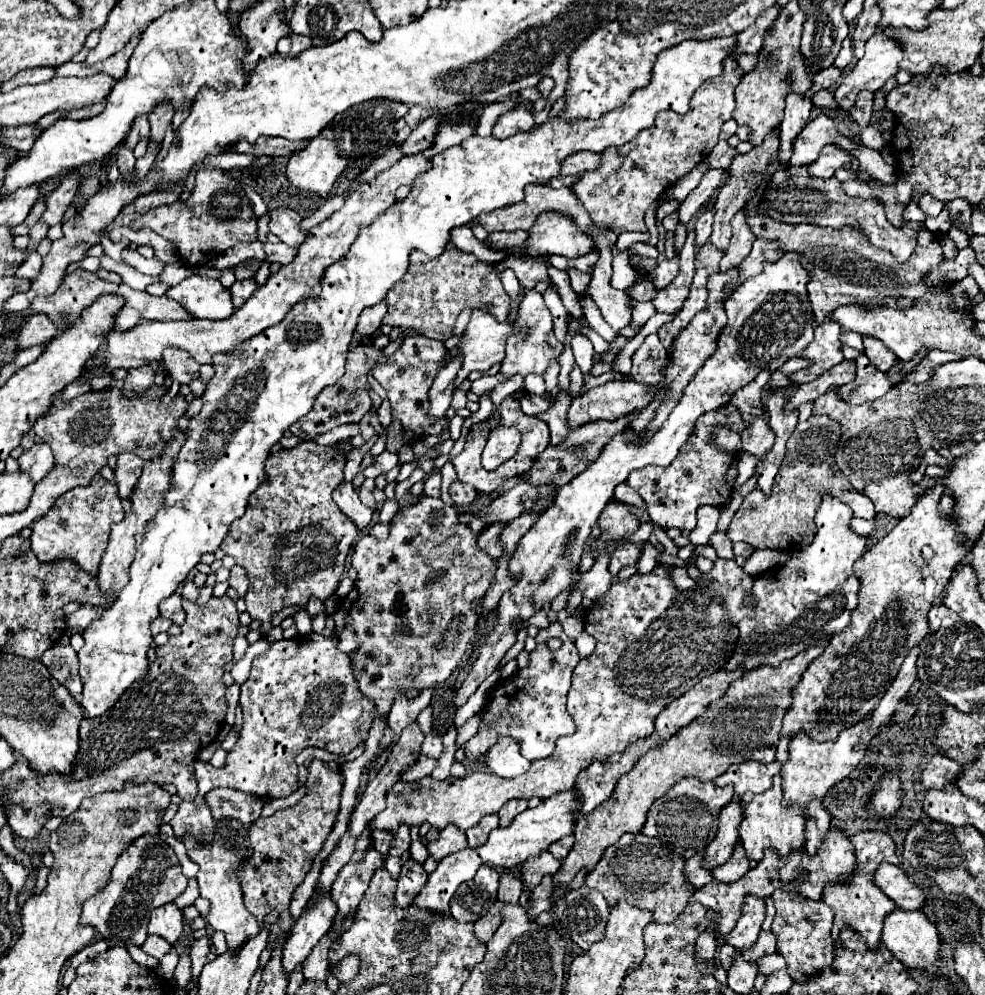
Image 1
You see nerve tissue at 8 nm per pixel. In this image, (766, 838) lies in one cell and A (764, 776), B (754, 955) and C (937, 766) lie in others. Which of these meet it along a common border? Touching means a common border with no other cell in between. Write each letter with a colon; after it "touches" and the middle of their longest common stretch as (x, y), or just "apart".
A: touches (765, 790)
B: apart
C: apart

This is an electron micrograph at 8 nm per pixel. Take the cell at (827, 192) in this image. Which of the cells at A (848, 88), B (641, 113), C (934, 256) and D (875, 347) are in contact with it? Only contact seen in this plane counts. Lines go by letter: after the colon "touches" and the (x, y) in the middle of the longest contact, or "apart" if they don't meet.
A: apart
B: apart
C: touches (848, 226)
D: apart

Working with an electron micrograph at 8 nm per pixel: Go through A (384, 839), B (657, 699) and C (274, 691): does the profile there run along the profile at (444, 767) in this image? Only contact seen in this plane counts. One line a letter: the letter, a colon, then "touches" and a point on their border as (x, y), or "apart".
A: apart
B: touches (440, 779)
C: apart

